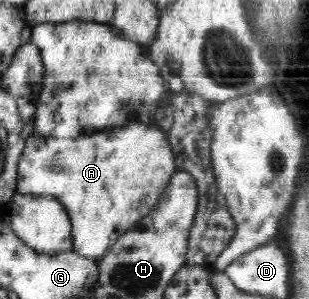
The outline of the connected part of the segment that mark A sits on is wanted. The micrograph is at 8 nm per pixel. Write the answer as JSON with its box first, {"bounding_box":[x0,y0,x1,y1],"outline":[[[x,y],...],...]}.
{"bounding_box":[16,121,177,260],"outline":[[[142,121],[87,137],[51,138],[33,133],[19,159],[16,191],[59,199],[71,219],[73,251],[98,260],[139,219],[150,215],[177,169],[166,132]]]}

